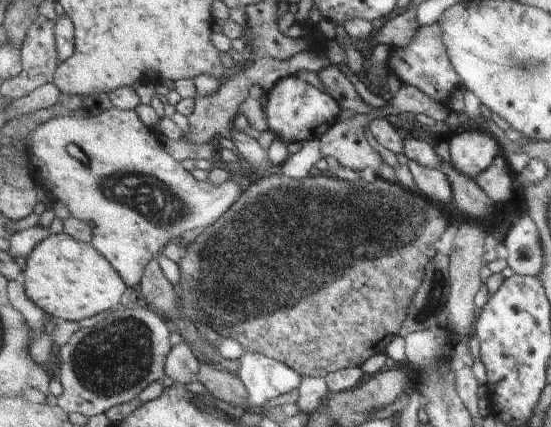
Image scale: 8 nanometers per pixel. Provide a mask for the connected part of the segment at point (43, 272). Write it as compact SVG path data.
M65 234L51 235L26 259L26 294L51 320L82 321L104 311L121 307L127 283L108 259L91 243L82 243Z

